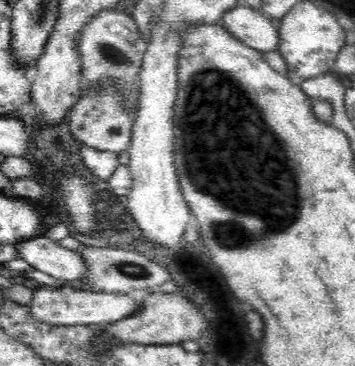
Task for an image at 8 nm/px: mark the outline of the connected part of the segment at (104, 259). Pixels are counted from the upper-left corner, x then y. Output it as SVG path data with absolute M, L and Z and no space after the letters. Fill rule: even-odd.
M92 246L77 252L87 263L88 273L84 276L82 282L88 285L90 292L128 294L134 290L155 289L170 279L168 271L164 267L160 267L158 263L146 259L144 255L140 255L136 251L124 251L121 247L115 249L114 246L107 248Z

